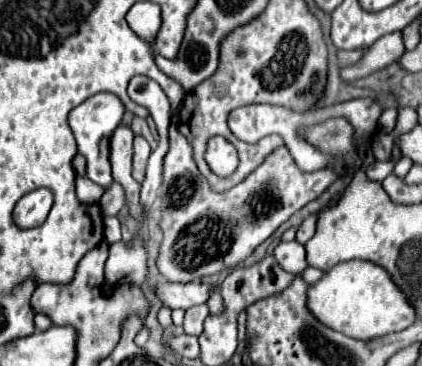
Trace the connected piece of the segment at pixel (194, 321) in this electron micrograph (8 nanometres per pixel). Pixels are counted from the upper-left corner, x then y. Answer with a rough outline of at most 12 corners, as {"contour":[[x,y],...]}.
{"contour":[[206,304],[186,310],[184,332],[200,336]]}

